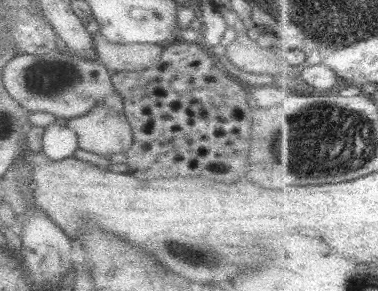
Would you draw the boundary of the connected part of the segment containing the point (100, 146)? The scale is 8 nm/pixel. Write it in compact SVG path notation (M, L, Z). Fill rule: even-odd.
M95 104L87 114L68 119L66 126L76 134L77 148L108 157L111 154L127 152L131 146L131 127L122 112L115 112L107 104Z

